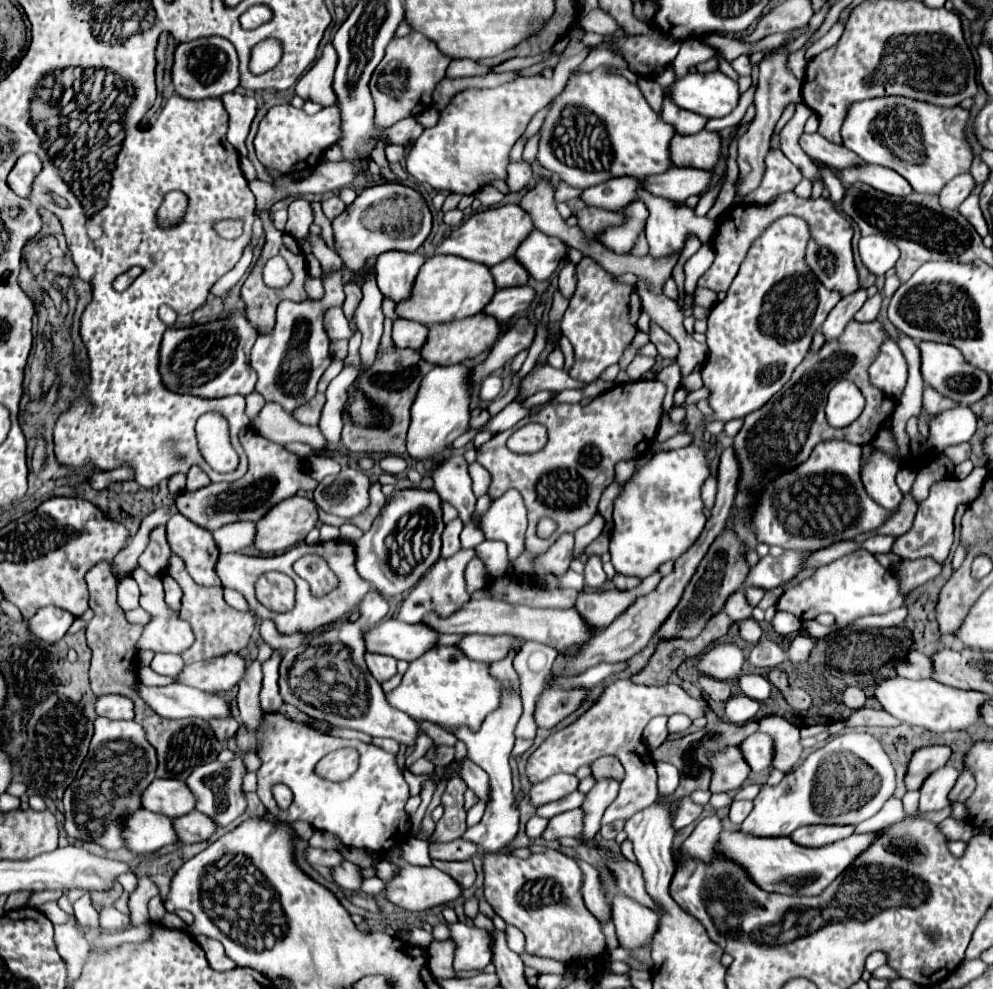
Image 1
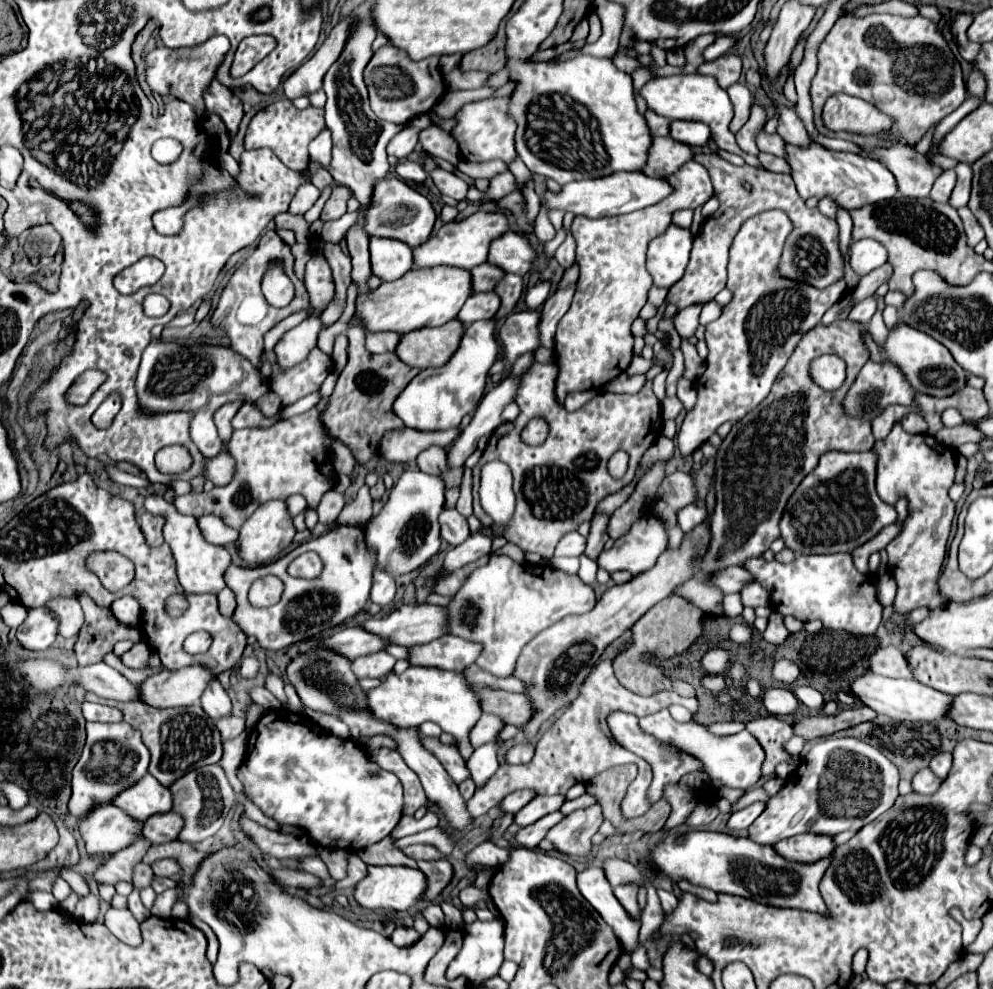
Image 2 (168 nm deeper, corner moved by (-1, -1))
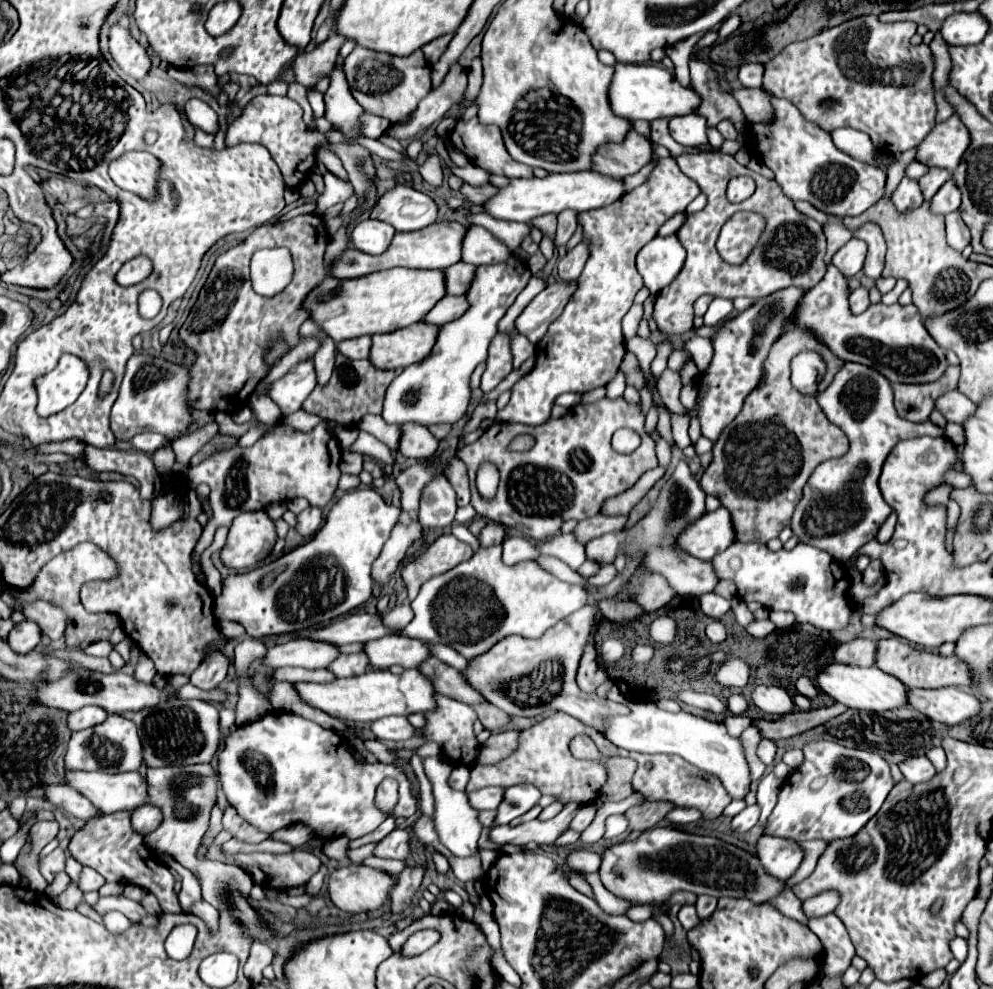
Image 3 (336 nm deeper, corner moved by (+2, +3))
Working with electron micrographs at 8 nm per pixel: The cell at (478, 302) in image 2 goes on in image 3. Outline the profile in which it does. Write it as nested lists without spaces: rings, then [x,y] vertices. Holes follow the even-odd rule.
[[[446,295],[444,299],[440,299],[436,303],[436,307],[426,315],[424,321],[434,323],[434,325],[446,325],[448,321],[462,317],[466,313],[466,309],[468,309],[468,299],[464,295],[462,297]]]

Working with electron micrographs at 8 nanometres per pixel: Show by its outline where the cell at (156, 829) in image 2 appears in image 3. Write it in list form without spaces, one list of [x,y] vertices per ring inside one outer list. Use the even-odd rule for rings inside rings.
[[[142,805],[132,811],[132,827],[138,833],[146,835],[156,829],[156,825],[160,825],[160,809],[156,809],[154,805]]]

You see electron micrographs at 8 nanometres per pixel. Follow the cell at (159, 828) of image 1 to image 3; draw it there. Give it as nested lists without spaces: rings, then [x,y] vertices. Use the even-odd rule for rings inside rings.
[[[68,785],[46,787],[46,797],[50,803],[62,805],[70,815],[82,819],[84,823],[92,821],[92,817],[100,817],[100,809],[96,809],[82,793],[76,793],[76,789]]]

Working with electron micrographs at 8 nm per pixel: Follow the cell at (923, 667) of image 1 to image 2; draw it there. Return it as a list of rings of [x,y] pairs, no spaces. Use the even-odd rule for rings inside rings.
[[[897,647],[877,649],[869,657],[869,671],[883,675],[883,677],[899,677],[899,679],[911,677],[911,669],[907,669],[907,659]]]

